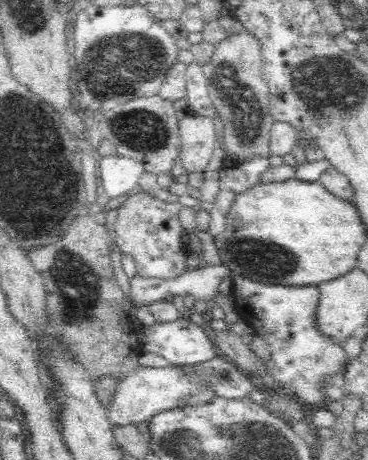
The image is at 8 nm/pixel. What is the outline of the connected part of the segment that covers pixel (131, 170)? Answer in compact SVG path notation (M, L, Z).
M118 153L103 156L98 170L99 183L113 199L132 195L139 189L139 179L145 172L144 165L134 159Z

